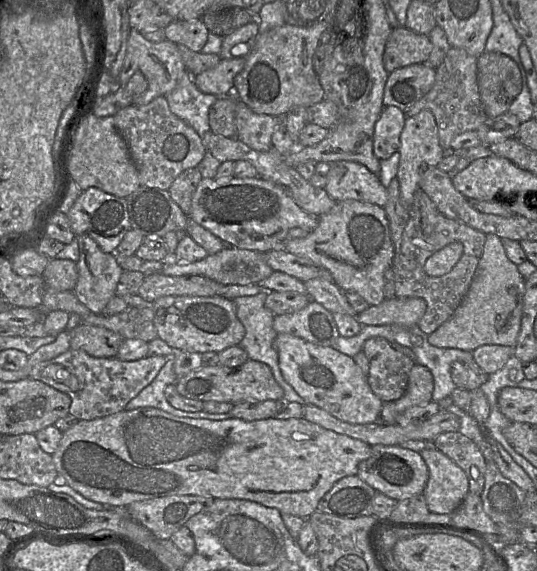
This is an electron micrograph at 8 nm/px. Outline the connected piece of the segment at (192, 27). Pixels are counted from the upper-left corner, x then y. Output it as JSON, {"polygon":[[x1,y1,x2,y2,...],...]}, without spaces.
{"polygon":[[202,19,174,20,163,30,166,40,184,45,194,52,201,52,209,38,209,30]]}

